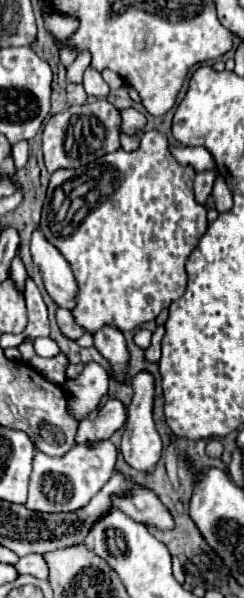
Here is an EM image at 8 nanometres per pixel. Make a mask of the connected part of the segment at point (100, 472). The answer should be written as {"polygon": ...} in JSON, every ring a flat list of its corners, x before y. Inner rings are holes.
{"polygon":[[111,441,97,445,77,445,63,457,51,457,41,451,35,453,33,473,29,483,29,499,25,507,41,513,69,513,85,507,93,495,111,479,115,471,117,449]]}

